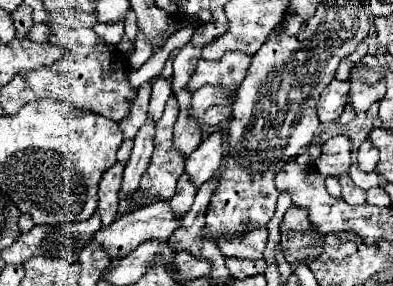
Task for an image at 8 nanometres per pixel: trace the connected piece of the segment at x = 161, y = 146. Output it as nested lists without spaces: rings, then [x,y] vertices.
[[[171,95],[163,117],[155,125],[155,149],[151,155],[151,163],[147,171],[141,177],[141,189],[147,189],[147,193],[155,193],[157,197],[171,199],[175,193],[175,183],[183,175],[183,157],[175,153],[175,147],[171,145],[173,137],[173,125],[179,115],[179,105],[175,97]]]

